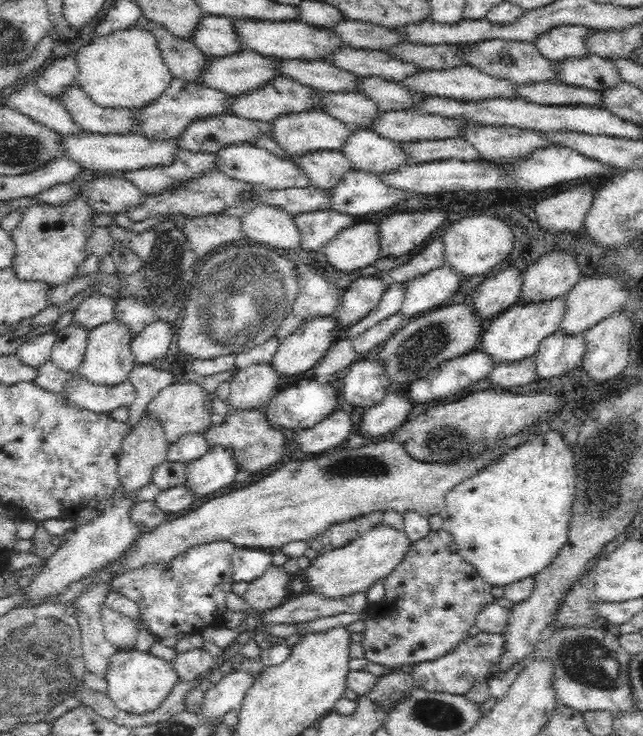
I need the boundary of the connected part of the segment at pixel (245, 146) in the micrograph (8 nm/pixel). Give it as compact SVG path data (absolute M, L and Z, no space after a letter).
M249 143L231 144L214 153L214 169L227 177L240 182L262 186L266 190L284 190L285 188L306 188L309 177L305 175L288 157L279 157L266 149L258 148Z

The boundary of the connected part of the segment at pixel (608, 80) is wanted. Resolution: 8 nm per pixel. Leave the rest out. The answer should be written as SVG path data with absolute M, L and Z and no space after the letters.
M587 54L584 58L568 58L557 66L559 81L568 86L576 86L602 92L621 82L618 71L610 59Z

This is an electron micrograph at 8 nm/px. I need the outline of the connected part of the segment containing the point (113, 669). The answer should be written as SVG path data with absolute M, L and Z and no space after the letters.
M117 651L111 656L107 673L107 695L116 704L119 710L132 714L150 714L156 712L163 704L163 700L177 685L179 674L175 671L171 662L150 655L146 651Z

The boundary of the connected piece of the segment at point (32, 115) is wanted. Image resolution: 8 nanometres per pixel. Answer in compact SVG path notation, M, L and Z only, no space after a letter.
M24 84L20 90L12 92L5 100L4 106L26 115L36 124L55 130L59 135L80 134L82 129L70 119L54 97L39 92L33 84Z

